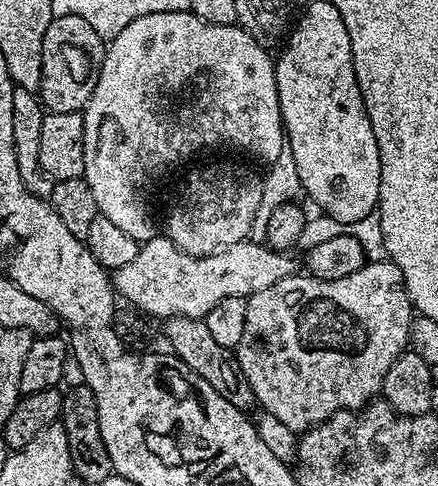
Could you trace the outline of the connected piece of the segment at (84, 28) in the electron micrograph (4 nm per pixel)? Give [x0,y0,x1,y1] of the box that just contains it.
[38,16,105,112]

